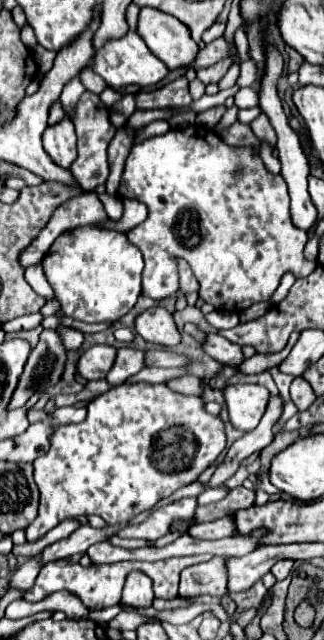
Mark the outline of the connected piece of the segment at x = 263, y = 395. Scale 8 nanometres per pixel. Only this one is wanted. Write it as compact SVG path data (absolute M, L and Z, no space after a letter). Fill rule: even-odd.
M246 383L226 385L224 395L230 423L242 431L252 431L260 423L270 399L270 391L266 387Z

